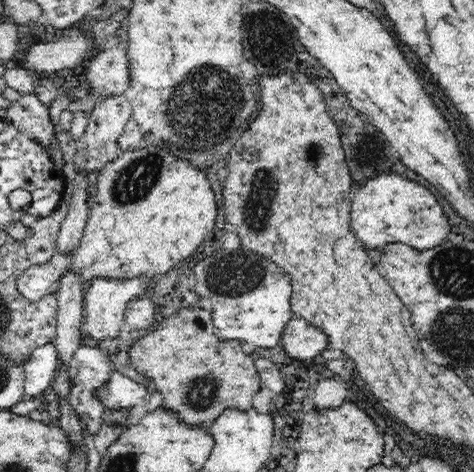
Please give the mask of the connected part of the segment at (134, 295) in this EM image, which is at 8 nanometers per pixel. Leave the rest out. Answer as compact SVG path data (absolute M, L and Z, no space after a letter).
M134 278L124 280L96 279L94 283L86 286L84 298L85 315L81 328L84 336L90 336L90 343L95 340L112 340L118 338L120 327L125 320L128 304L137 300L146 292L148 294L148 278Z

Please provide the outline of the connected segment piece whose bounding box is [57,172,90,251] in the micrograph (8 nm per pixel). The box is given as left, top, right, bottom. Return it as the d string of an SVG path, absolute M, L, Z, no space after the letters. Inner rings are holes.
M78 172L68 188L72 198L68 204L68 214L62 221L58 236L58 251L71 251L80 241L89 217L88 172Z

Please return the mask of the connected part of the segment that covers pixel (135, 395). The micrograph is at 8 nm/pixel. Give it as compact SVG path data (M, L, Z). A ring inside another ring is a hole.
M113 370L108 380L93 390L93 396L106 410L131 410L145 404L149 393L141 383Z

